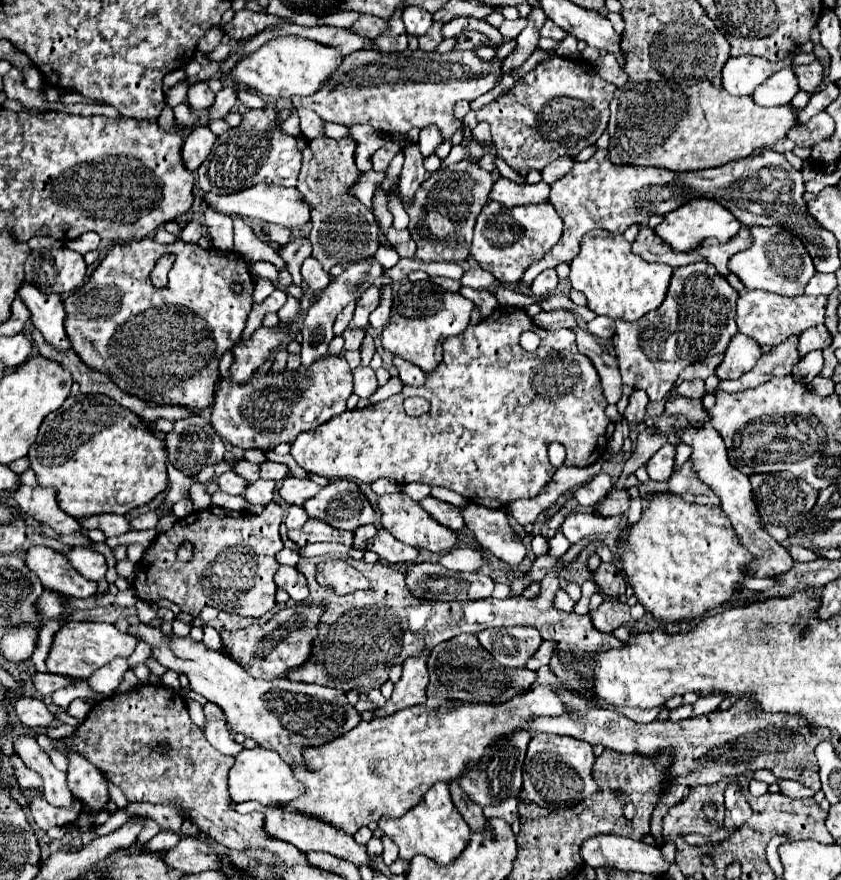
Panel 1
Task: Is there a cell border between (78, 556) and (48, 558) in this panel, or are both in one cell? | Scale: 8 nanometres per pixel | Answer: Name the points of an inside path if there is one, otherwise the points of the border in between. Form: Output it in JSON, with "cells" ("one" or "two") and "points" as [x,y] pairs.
{"cells":"two","points":[[65,552],[68,562],[71,563],[71,565],[79,572],[79,575],[82,575],[85,579],[90,579],[92,582],[97,582]]}

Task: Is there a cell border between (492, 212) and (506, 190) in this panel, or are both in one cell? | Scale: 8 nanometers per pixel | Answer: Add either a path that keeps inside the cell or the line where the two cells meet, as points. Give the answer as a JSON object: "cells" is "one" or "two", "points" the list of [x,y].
{"cells":"two","points":[[488,202],[496,201],[502,206],[513,208],[519,205],[538,205],[543,203],[543,201],[549,200]]}

